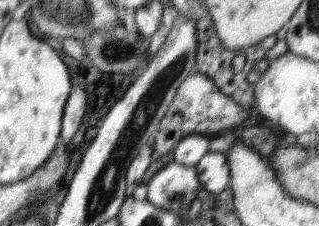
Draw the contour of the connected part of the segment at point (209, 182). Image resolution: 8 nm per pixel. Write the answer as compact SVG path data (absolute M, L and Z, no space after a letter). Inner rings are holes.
M208 151L195 169L202 188L215 196L226 194L231 176L225 154Z

